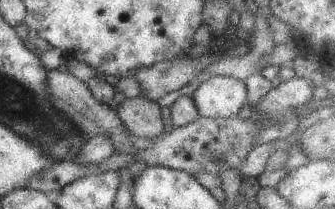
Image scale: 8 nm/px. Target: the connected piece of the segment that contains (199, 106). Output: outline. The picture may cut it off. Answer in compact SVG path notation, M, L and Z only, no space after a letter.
M211 76L193 91L196 111L207 118L231 118L245 103L245 85L231 76Z

